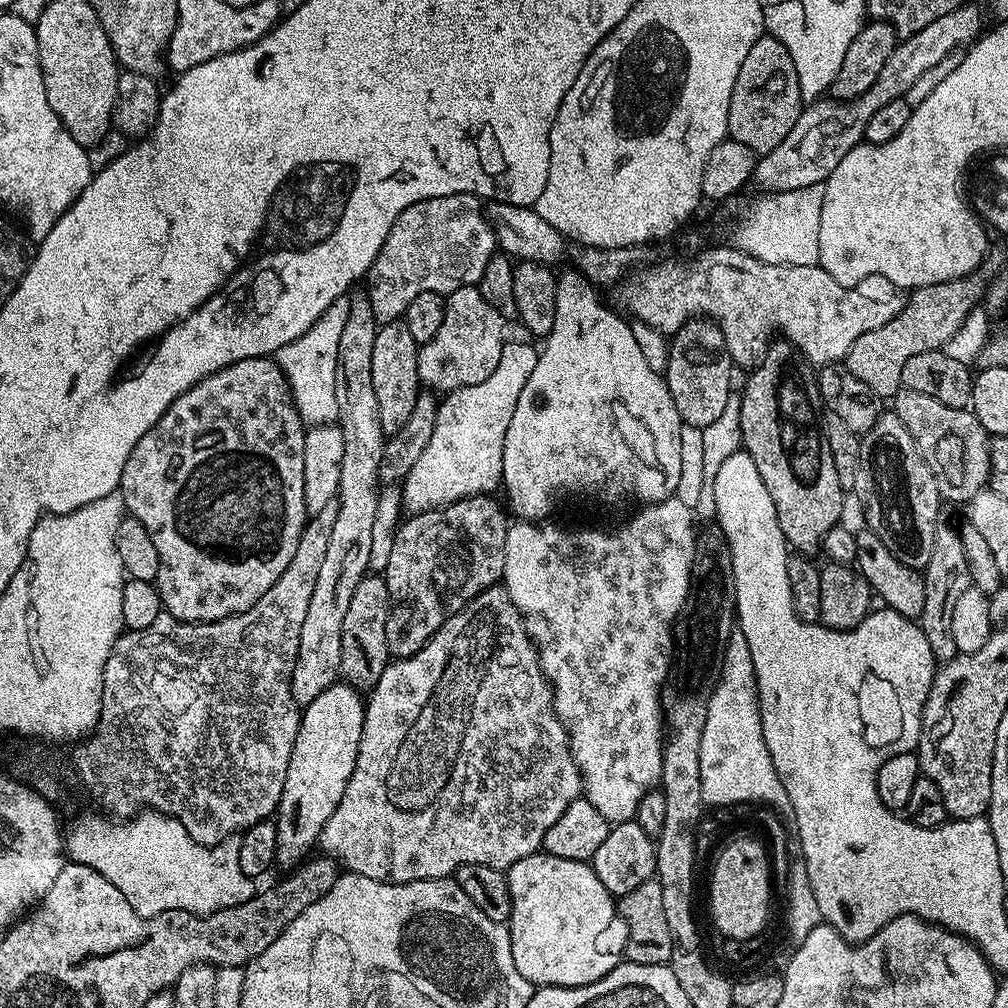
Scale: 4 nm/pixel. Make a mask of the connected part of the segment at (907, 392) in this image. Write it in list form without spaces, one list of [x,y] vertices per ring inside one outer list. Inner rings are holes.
[[[909,388],[896,393],[890,408],[914,438],[916,449],[920,451],[920,457],[926,462],[930,474],[934,474],[941,501],[948,503],[949,500],[952,504],[964,506],[970,498],[974,498],[974,494],[989,487],[992,475],[988,449],[990,433],[971,410],[942,406],[938,398],[918,394]]]

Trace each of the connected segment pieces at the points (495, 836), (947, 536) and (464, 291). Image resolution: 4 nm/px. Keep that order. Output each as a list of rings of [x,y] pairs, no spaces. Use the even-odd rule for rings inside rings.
[[[493,586],[479,592],[458,614],[451,616],[413,656],[396,658],[371,689],[364,710],[362,742],[354,762],[354,774],[346,782],[346,794],[338,802],[338,810],[330,814],[330,822],[322,826],[318,848],[329,860],[335,860],[345,873],[374,878],[383,884],[409,884],[419,880],[442,880],[451,877],[467,864],[507,870],[522,858],[532,856],[544,847],[546,830],[562,818],[570,802],[581,799],[582,781],[572,758],[568,732],[560,725],[552,705],[552,687],[540,668],[536,647],[528,636],[524,619],[503,586]]]
[[[937,523],[934,538],[934,554],[930,554],[930,562],[922,570],[926,586],[926,603],[922,605],[922,614],[918,623],[926,642],[930,644],[932,657],[937,662],[947,662],[957,656],[954,646],[954,606],[958,598],[967,588],[973,587],[972,575],[968,570],[968,556],[962,546],[959,531],[955,527]]]
[[[479,287],[459,288],[447,293],[444,310],[438,334],[418,348],[420,383],[436,394],[478,386],[478,382],[490,378],[490,374],[494,374],[494,366],[498,366],[498,358],[502,358],[506,343],[505,321],[486,302],[486,298],[482,298]]]

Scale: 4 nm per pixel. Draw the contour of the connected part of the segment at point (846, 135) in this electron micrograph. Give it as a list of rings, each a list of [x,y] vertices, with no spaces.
[[[965,2],[958,10],[942,14],[942,18],[930,22],[926,30],[918,30],[913,36],[903,37],[890,54],[886,66],[882,66],[882,74],[878,74],[874,86],[870,86],[866,94],[853,100],[821,98],[809,103],[801,111],[798,122],[794,122],[790,134],[782,138],[780,145],[757,159],[755,183],[760,183],[764,187],[761,189],[768,192],[785,192],[827,182],[830,174],[834,174],[834,166],[838,166],[838,162],[842,162],[842,158],[846,158],[846,154],[850,154],[850,150],[854,150],[854,146],[864,140],[866,122],[870,122],[872,115],[881,106],[886,106],[886,102],[904,97],[906,90],[910,90],[910,86],[914,86],[914,82],[918,82],[926,70],[938,66],[938,62],[957,50],[971,45],[981,35],[985,27],[983,24],[979,10],[972,2]]]

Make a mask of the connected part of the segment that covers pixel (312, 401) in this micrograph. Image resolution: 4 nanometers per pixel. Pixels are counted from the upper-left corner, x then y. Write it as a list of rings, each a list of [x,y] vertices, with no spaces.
[[[341,298],[335,300],[324,311],[324,316],[302,338],[290,342],[276,353],[274,359],[284,377],[288,380],[288,390],[292,393],[292,401],[305,425],[330,424],[338,414],[338,398],[334,394],[334,378],[338,366],[338,341],[342,338],[342,328],[346,326],[348,317],[348,301]]]

